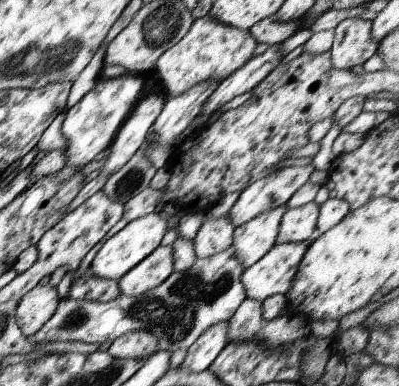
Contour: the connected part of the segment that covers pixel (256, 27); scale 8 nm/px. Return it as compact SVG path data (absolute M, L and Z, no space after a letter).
M269 17L254 24L248 32L252 34L252 38L256 40L257 44L265 43L268 46L273 46L274 44L281 45L302 28L304 25L300 19L290 20L290 22L276 22L276 20L272 20L272 17Z

